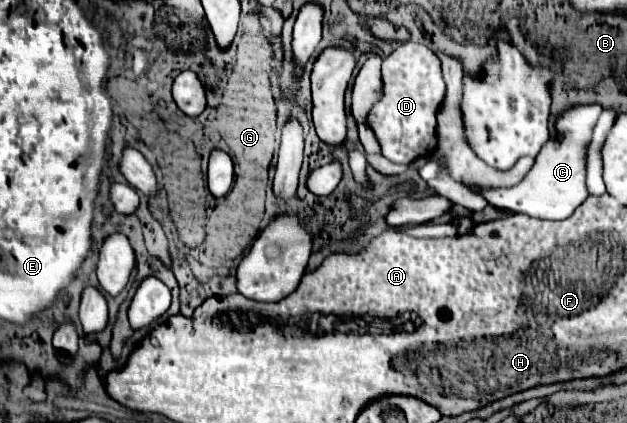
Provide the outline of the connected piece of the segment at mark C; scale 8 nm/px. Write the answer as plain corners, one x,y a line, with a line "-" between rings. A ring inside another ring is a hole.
576,106
572,110
566,110
556,118
556,130
558,138
548,140
542,152
538,154
534,168
526,174
526,178
512,186
512,188
494,188
494,190
476,190
482,194
488,204
500,208
500,210
512,213
528,214
542,220
562,220
568,218
586,198
586,152
590,146
592,130
598,122
598,116
602,114
602,106

